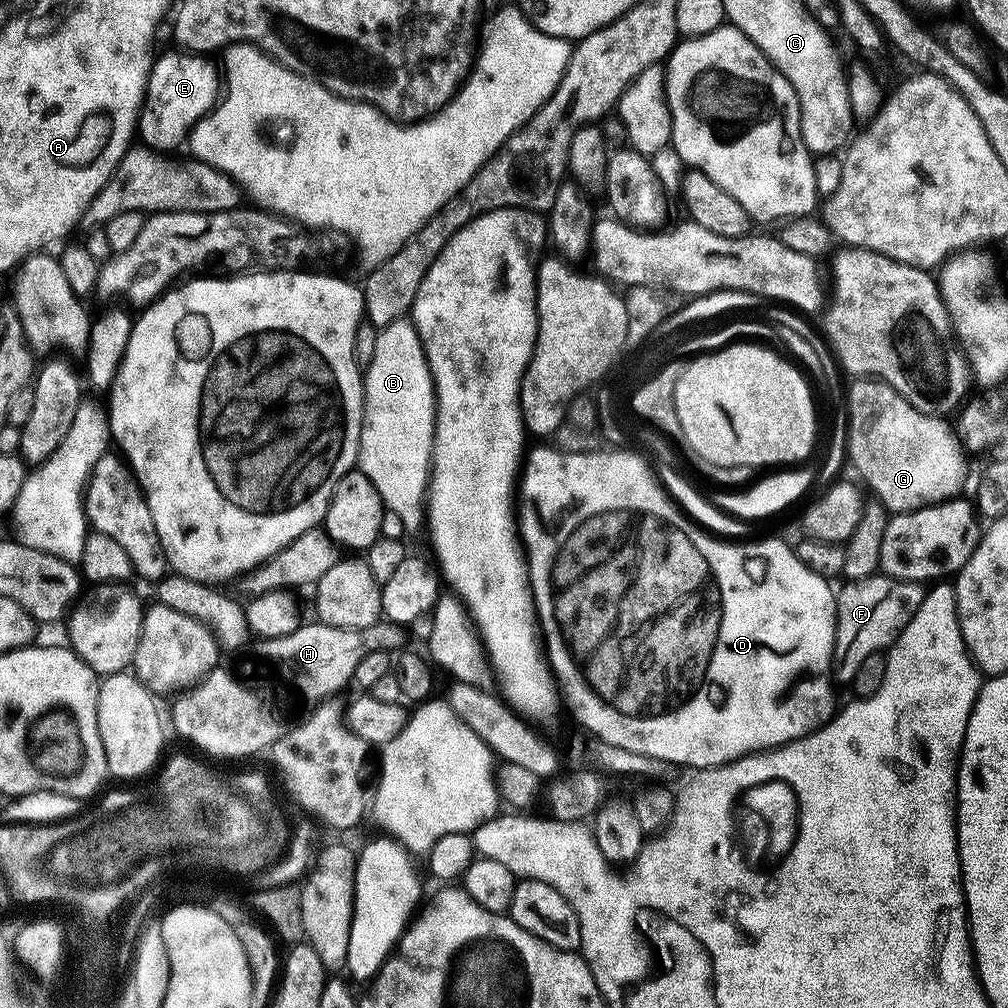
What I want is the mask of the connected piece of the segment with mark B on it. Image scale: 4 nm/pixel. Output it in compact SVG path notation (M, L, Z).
M411 319L395 320L382 330L375 343L374 356L364 377L364 426L371 428L405 428L416 432L424 428L424 436L368 436L360 437L359 471L374 482L374 490L382 498L387 511L398 514L405 533L412 534L425 527L426 497L432 475L432 443L436 433L436 388L432 385L432 375L428 369L428 359L420 341L420 335Z

